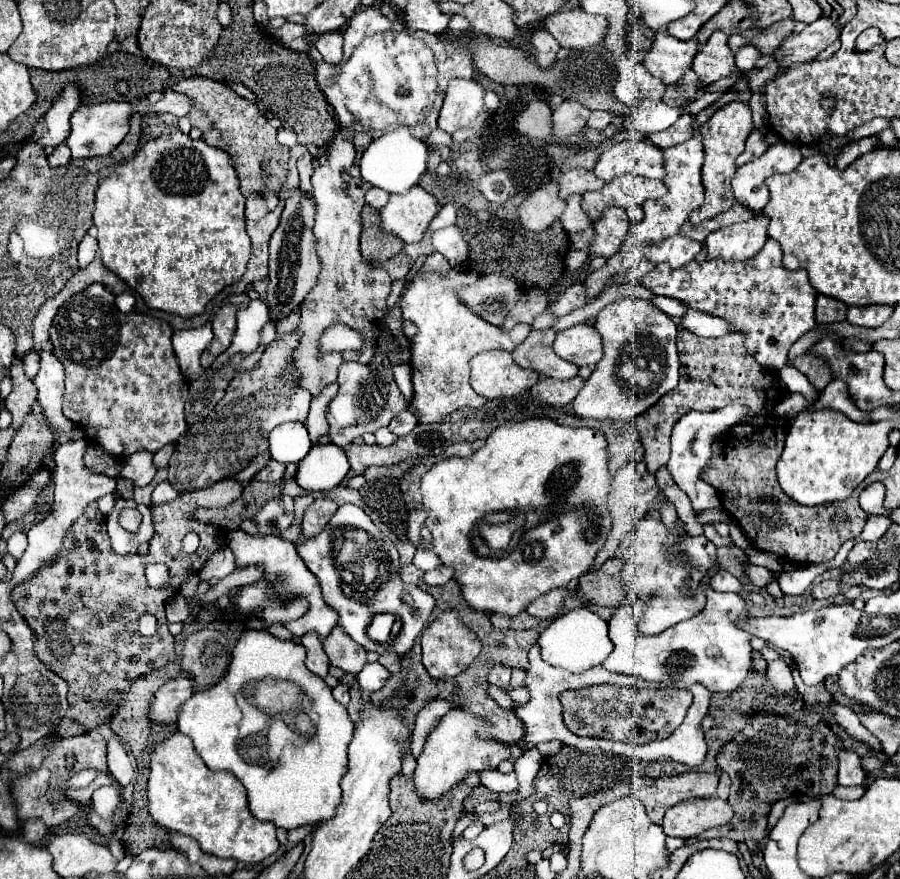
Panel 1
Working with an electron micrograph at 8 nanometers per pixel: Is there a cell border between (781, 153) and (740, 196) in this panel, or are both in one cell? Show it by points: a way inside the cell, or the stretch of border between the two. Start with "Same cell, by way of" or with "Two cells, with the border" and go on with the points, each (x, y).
Same cell, by way of (780, 152)

